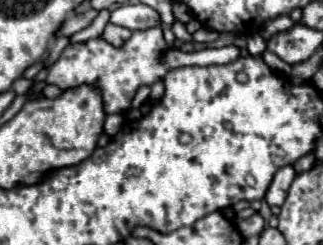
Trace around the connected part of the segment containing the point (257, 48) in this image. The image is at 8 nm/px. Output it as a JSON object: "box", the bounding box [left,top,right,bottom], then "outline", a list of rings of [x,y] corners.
{"box":[246,34,267,56],"outline":[[[256,34],[255,36],[250,36],[247,39],[246,49],[250,55],[261,56],[267,48],[265,42],[266,41],[259,34]]]}

